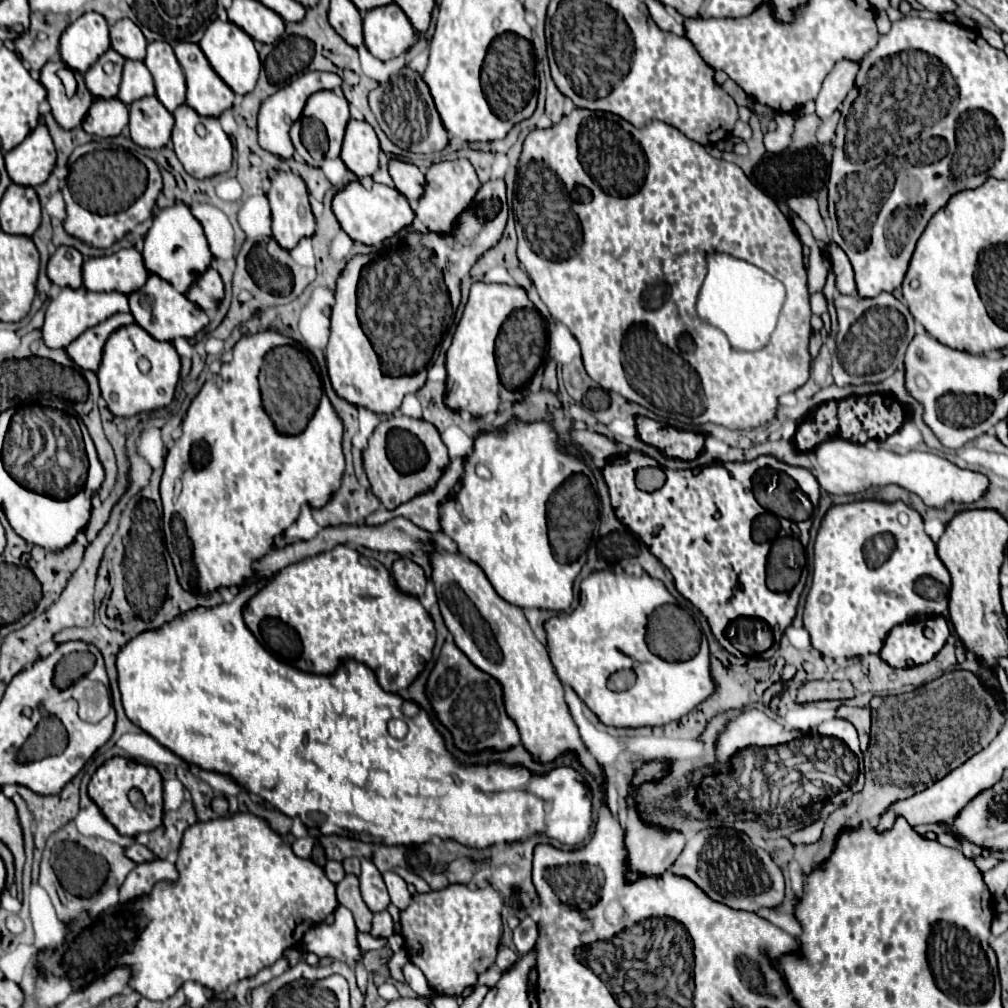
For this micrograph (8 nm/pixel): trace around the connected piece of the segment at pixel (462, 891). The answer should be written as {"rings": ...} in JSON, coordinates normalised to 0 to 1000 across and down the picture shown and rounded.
{"rings":[[[445,877],[439,883],[426,883],[422,887],[412,885],[408,897],[402,903],[396,903],[398,929],[406,952],[418,960],[432,982],[447,990],[455,988],[461,980],[471,978],[475,966],[491,956],[499,929],[497,903],[499,891],[487,877],[479,881]]]}

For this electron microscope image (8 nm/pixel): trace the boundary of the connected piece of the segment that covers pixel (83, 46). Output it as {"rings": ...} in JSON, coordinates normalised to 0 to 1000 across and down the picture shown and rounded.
{"rings":[[[84,12],[68,24],[61,36],[63,62],[80,73],[92,65],[104,50],[108,50],[108,26],[96,12]]]}

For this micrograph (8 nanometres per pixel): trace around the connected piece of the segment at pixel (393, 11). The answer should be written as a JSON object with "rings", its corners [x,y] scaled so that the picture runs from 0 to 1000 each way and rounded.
{"rings":[[[394,4],[374,6],[360,16],[364,50],[376,60],[398,56],[412,42],[412,30]]]}

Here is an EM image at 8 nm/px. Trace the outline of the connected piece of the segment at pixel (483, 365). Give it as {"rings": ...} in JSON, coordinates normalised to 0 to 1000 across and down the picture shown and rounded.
{"rings":[[[473,280],[467,284],[465,300],[459,308],[459,315],[453,321],[449,341],[443,349],[445,391],[441,393],[441,399],[445,399],[445,405],[465,407],[469,413],[481,413],[485,409],[493,409],[495,397],[501,393],[497,391],[499,381],[493,371],[491,335],[501,315],[513,306],[531,306],[517,284],[483,282],[483,280]]]}

